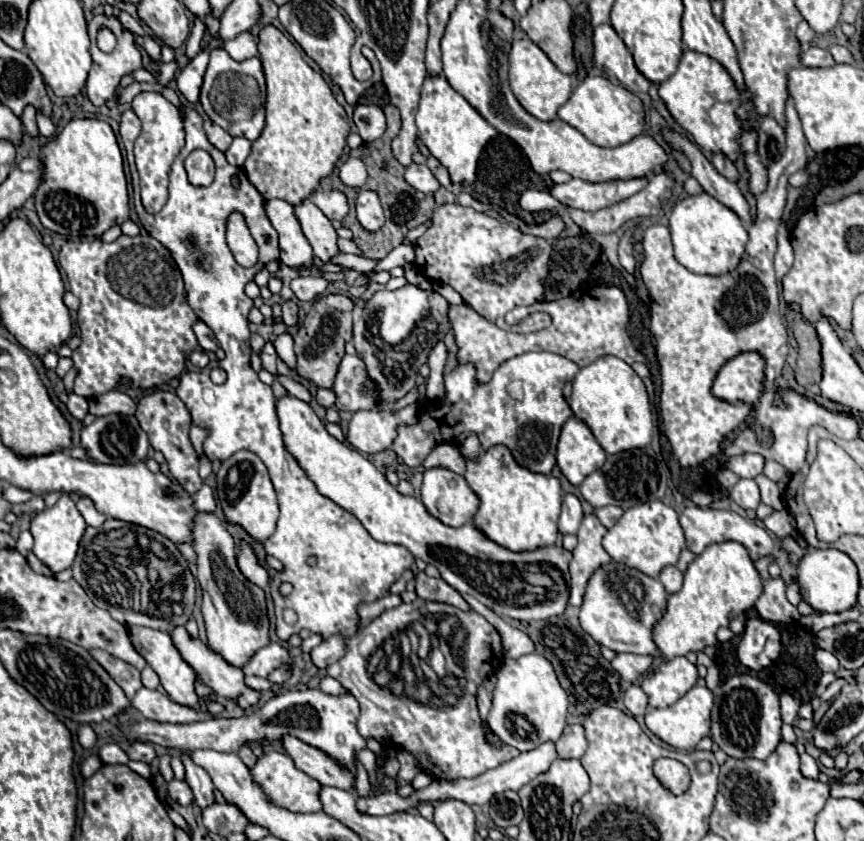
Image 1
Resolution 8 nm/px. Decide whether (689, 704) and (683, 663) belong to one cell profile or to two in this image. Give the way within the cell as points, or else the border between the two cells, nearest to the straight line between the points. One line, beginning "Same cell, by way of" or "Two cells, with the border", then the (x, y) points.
Two cells, with the border (648, 707), (667, 708), (667, 706), (672, 706), (679, 698), (682, 698), (691, 690), (693, 686), (699, 683)

